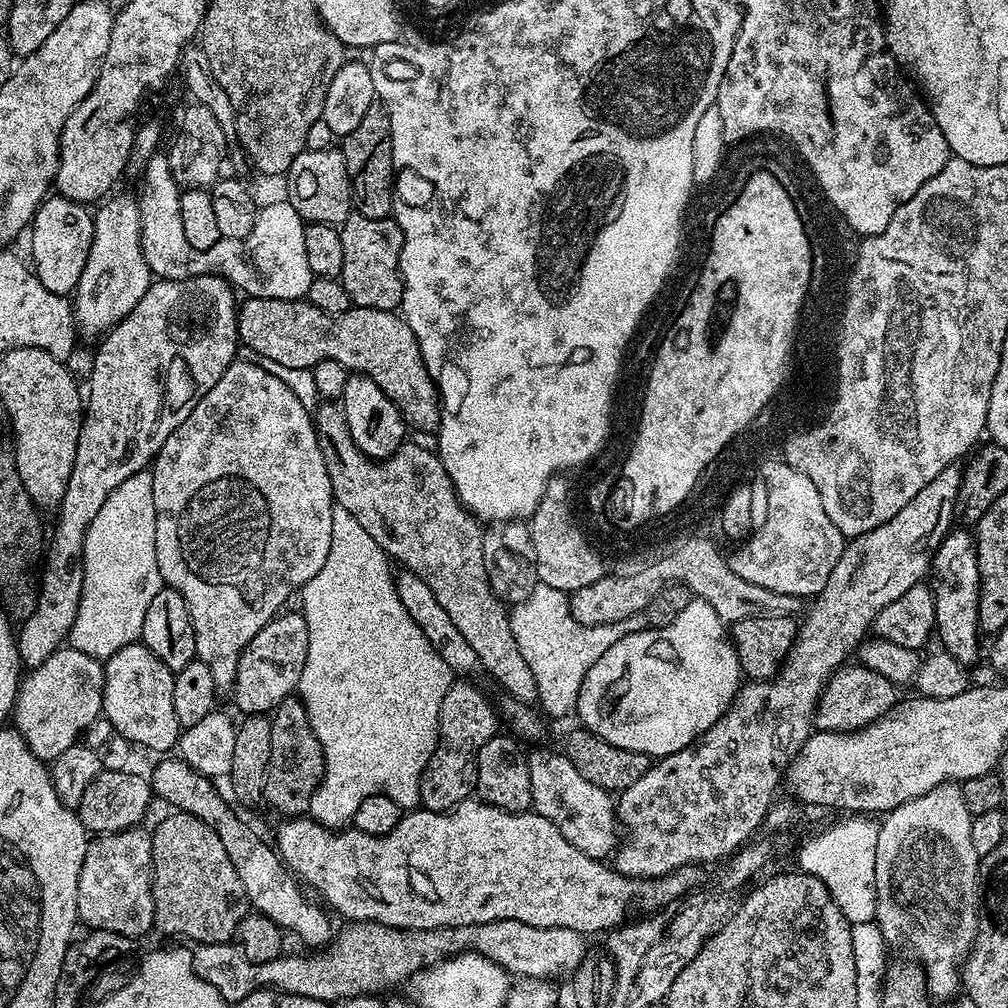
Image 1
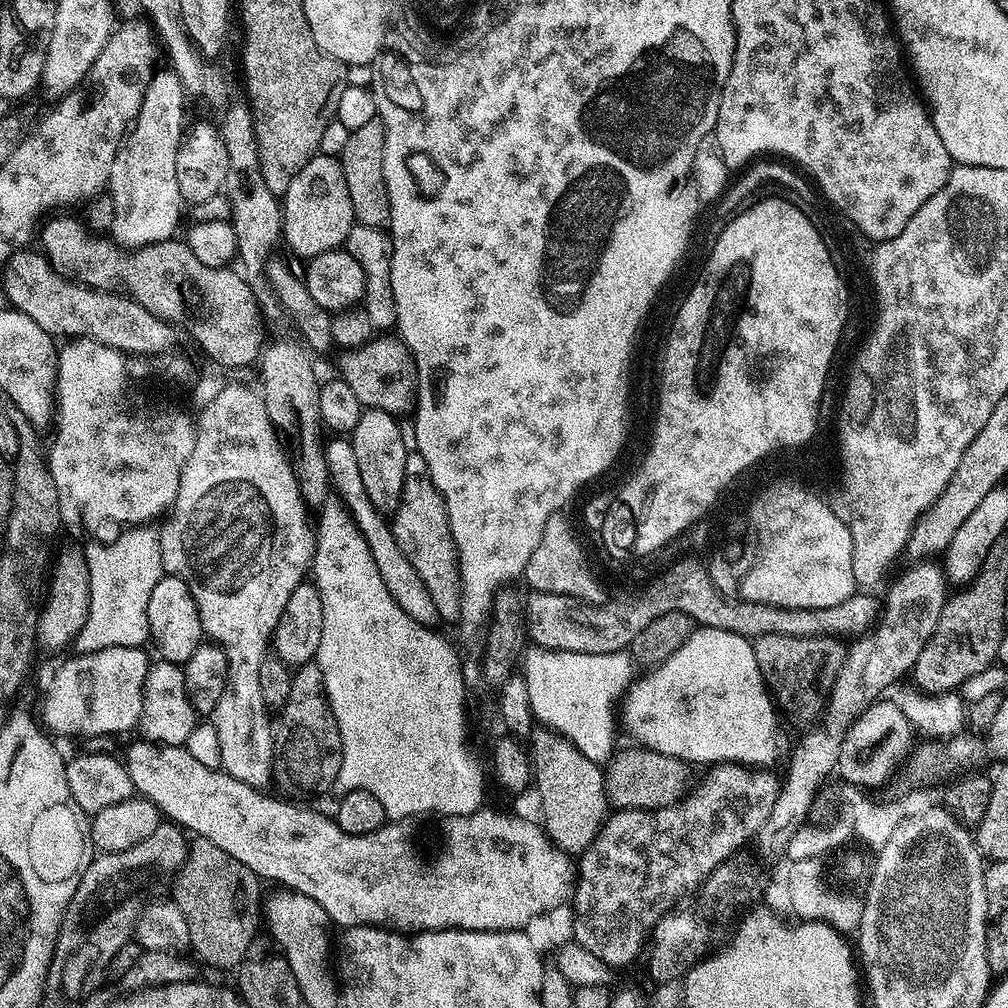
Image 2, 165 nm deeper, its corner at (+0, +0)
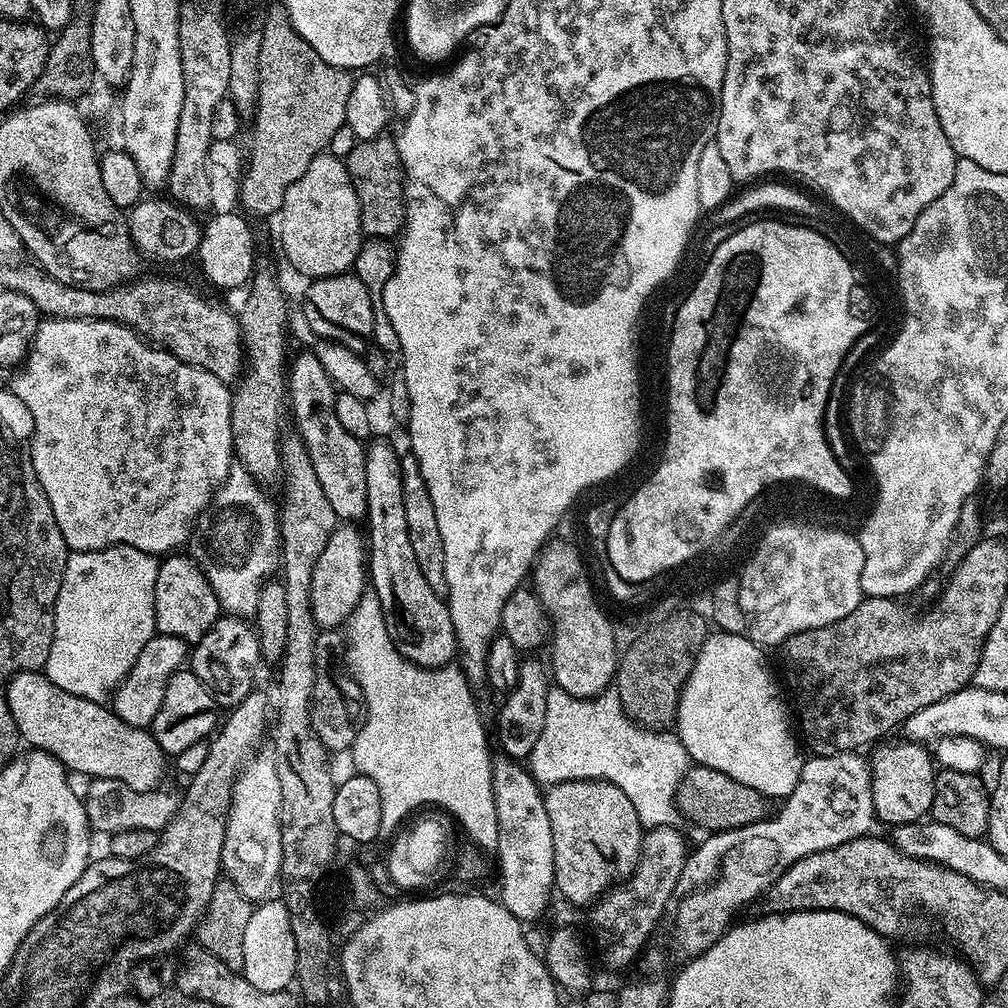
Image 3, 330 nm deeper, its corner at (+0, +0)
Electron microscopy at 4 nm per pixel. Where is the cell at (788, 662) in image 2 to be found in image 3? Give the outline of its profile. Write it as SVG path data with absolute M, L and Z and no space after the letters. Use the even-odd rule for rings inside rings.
M956 564L951 572L952 577L938 598L917 616L910 609L903 608L899 599L864 596L858 606L846 614L846 618L838 618L838 622L818 626L814 630L802 630L779 645L783 687L786 692L788 687L787 695L790 700L792 695L796 703L804 740L813 748L811 751L815 755L833 756L839 752L864 750L867 744L883 741L887 732L895 728L897 731L906 718L910 718L910 714L918 714L922 706L942 702L942 698L972 684L982 646L994 626L992 616L998 618L999 612L984 608L984 616L972 616L972 612L964 608L964 568Z

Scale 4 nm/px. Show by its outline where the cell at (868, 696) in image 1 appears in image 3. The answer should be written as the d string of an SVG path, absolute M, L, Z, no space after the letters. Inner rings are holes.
M900 738L897 744L884 742L870 756L872 769L872 810L877 821L887 826L915 824L932 811L934 782L938 771L934 756L923 743Z

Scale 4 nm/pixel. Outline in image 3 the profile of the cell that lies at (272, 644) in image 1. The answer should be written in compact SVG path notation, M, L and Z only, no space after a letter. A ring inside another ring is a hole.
M341 523L330 534L326 550L314 562L314 578L310 578L310 610L317 629L336 630L347 621L366 591L366 540L355 523Z

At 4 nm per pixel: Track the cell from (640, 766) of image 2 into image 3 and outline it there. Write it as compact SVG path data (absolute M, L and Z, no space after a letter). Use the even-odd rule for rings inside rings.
M705 764L689 767L684 781L676 791L676 810L692 824L705 828L705 833L725 832L731 828L741 828L765 819L769 815L769 797L758 790L730 778L730 774L722 774L722 770L708 768Z

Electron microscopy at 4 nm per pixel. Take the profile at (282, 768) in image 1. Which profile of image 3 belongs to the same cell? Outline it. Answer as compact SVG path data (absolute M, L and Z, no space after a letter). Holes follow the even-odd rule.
M320 630L317 631L314 642L314 694L312 695L312 725L322 742L322 746L327 748L329 753L347 753L352 747L354 738L358 730L362 730L364 719L368 713L368 707L364 704L362 690L353 680L351 671L342 663L342 657L346 652L346 641L344 633L340 630Z

